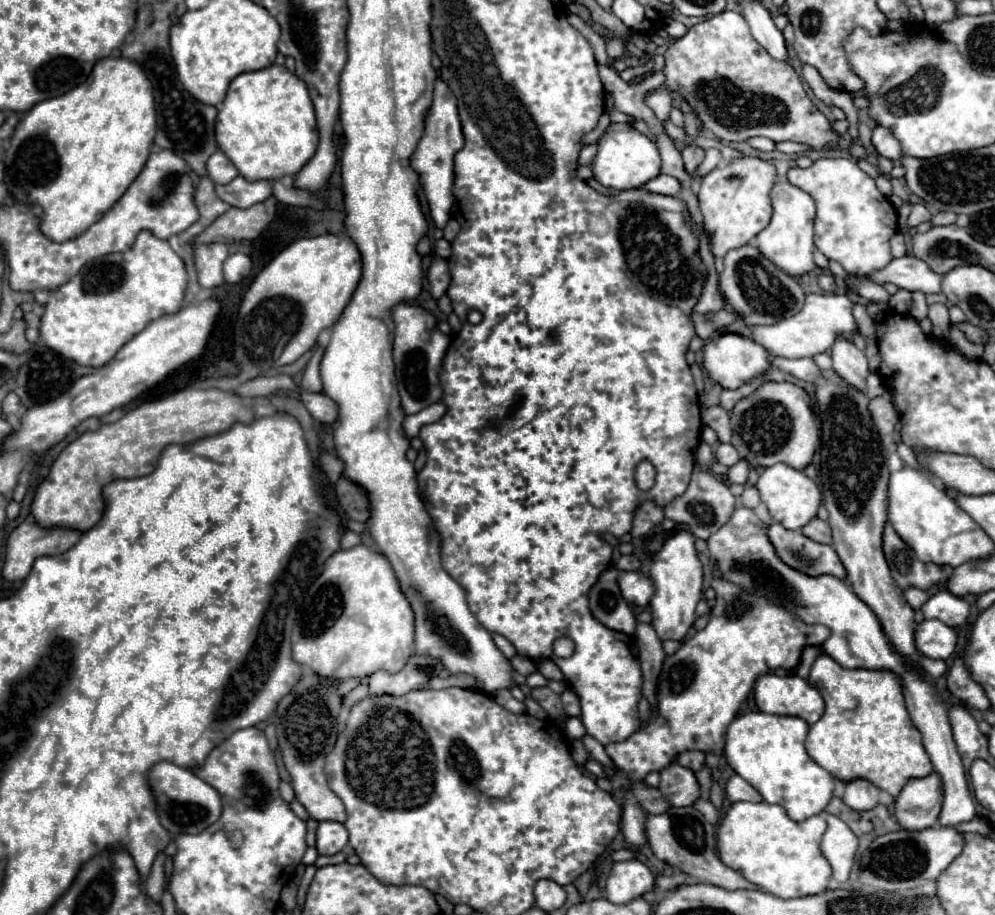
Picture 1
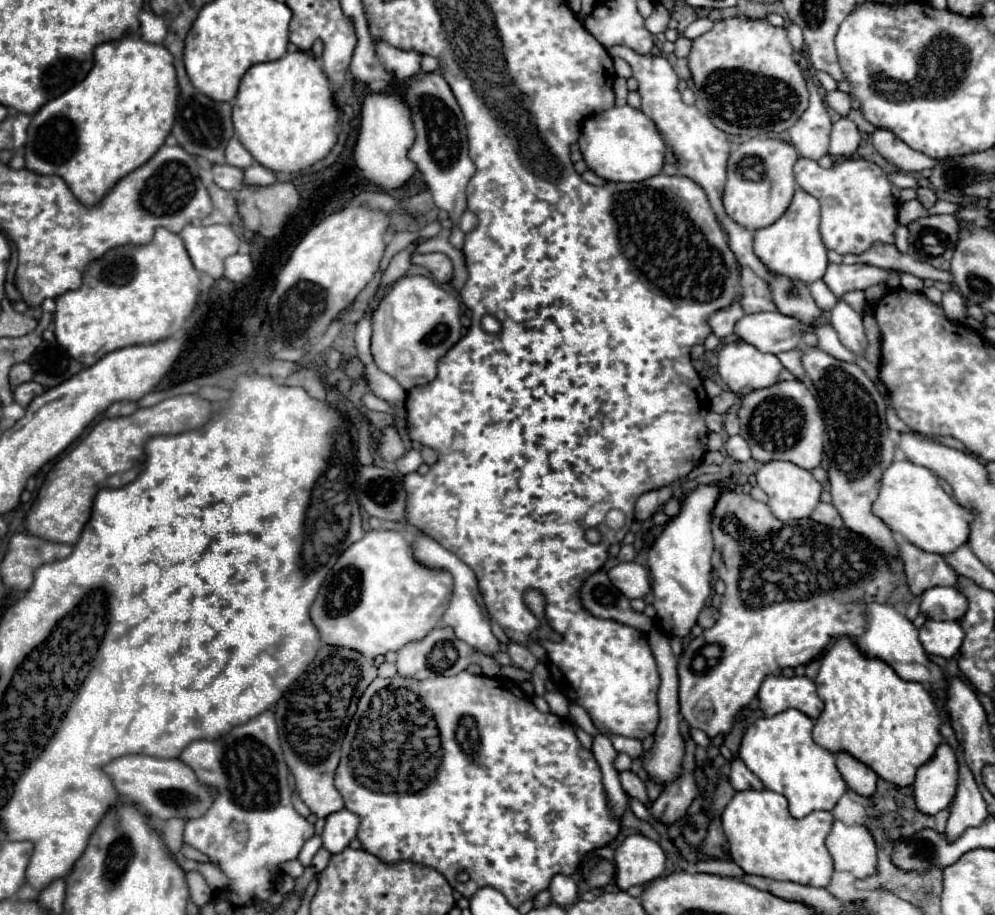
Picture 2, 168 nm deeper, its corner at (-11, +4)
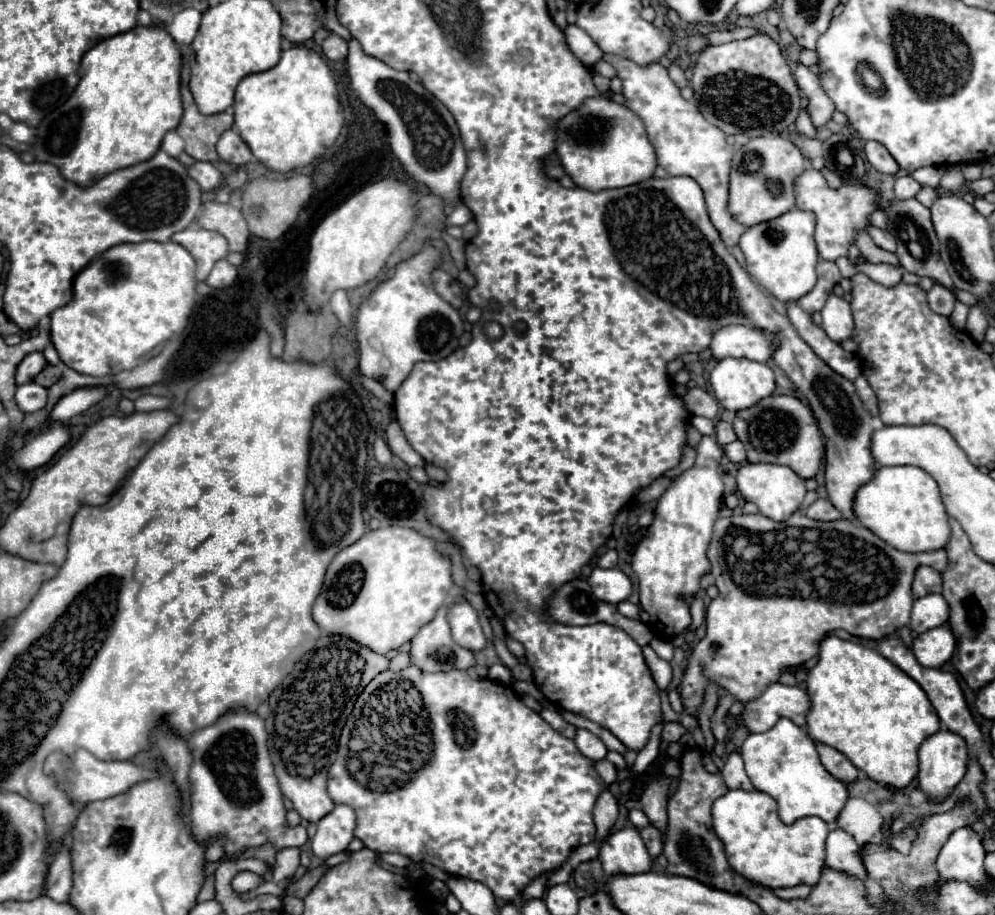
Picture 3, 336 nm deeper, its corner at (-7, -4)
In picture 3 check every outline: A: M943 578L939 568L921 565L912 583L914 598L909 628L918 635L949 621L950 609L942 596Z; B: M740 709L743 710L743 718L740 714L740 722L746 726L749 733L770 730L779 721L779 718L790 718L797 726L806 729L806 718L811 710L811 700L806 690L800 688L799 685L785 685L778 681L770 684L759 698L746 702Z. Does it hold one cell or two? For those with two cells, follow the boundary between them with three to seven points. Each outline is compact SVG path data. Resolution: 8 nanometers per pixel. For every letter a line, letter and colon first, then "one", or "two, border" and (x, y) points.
A: two, border (941, 593), (927, 593), (914, 599)
B: one

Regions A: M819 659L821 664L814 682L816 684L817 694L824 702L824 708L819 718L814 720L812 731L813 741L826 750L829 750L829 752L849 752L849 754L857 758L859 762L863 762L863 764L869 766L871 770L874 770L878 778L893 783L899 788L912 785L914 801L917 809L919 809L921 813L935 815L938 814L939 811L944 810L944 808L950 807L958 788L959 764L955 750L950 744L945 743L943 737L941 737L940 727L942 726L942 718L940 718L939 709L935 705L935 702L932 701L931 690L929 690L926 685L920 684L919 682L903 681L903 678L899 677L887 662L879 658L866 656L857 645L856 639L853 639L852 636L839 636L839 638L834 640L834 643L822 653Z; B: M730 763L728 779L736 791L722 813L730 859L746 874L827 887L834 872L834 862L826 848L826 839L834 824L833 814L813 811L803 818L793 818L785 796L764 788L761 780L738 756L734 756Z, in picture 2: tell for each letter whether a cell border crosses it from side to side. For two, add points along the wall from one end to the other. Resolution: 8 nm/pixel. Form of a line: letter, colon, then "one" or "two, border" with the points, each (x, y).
A: two, border (942, 740), (928, 760), (915, 772), (912, 785)
B: two, border (763, 789), (741, 789), (736, 791)

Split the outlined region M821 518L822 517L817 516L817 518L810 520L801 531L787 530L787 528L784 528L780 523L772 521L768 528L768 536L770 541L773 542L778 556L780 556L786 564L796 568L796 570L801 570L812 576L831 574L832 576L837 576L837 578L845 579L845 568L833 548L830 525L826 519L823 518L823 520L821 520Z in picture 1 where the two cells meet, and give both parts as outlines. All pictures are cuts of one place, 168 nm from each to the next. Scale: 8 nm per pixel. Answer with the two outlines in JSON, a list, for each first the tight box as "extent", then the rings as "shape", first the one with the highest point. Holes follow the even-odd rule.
[{"extent":[801,516,833,545],"shape":[[[817,516],[813,520],[810,520],[801,531],[804,536],[813,540],[813,542],[819,542],[820,544],[833,545],[833,539],[831,534],[830,525],[826,519]]]},{"extent":[768,522,845,579],"shape":[[[770,522],[768,536],[778,556],[796,570],[818,576],[831,574],[845,579],[845,568],[833,545],[820,544],[799,530],[787,530],[780,523]]]}]

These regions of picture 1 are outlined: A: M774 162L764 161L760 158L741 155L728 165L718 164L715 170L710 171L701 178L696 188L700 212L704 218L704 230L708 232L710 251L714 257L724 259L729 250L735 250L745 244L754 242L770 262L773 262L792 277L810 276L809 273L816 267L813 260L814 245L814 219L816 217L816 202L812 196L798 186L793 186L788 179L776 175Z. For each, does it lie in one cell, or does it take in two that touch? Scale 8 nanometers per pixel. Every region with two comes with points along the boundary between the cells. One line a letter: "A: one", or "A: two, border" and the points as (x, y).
A: two, border (780, 176), (771, 187), (769, 194), (772, 211), (769, 222), (754, 237), (754, 241)

